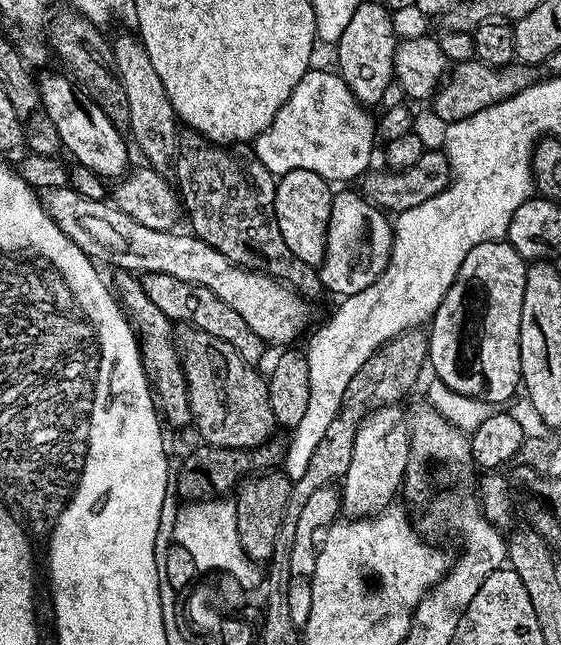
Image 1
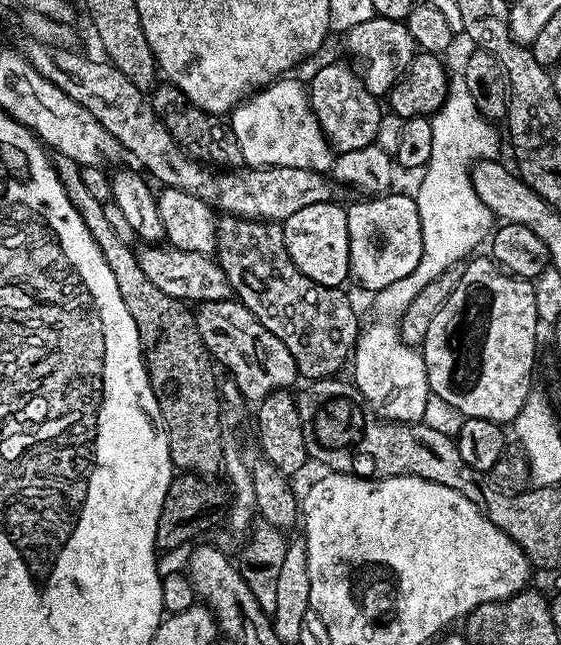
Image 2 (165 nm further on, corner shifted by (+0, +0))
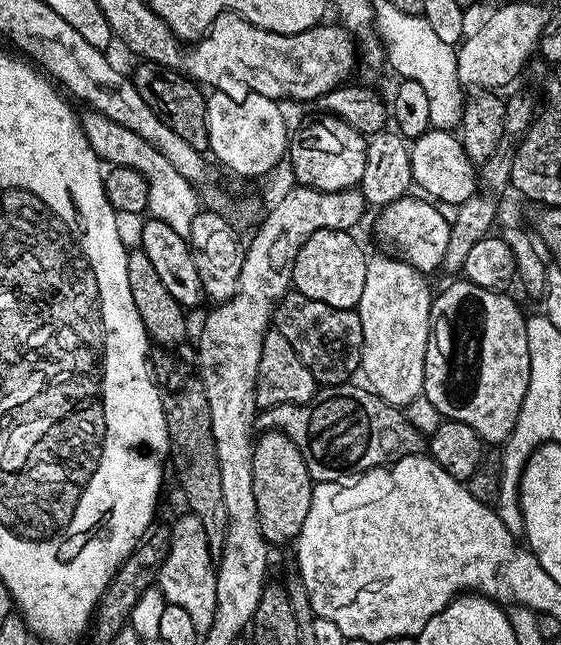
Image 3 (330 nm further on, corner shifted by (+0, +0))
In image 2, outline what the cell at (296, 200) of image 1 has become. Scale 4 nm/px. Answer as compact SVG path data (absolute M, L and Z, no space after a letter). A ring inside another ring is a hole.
M318 202L314 206L302 206L302 210L282 221L282 227L286 250L294 266L298 266L306 278L331 288L341 287L345 283L343 280L349 279L348 213L339 203Z

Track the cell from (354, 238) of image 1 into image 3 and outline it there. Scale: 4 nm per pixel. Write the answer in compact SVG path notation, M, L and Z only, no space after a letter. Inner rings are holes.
M415 195L403 196L379 209L380 217L376 220L376 240L384 247L381 249L385 253L413 264L419 272L432 274L435 268L439 269L443 265L446 258L446 246L450 243L452 226L449 217L444 217L439 212L441 209L431 199Z

